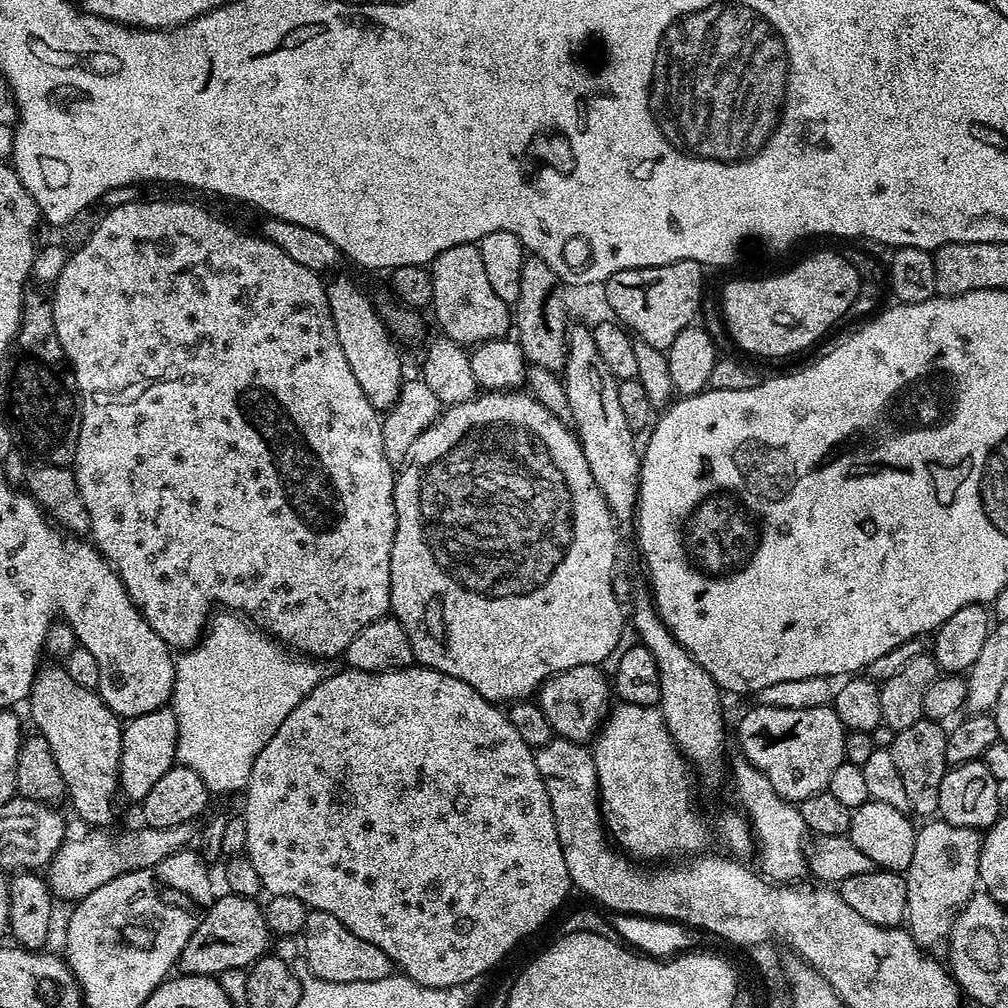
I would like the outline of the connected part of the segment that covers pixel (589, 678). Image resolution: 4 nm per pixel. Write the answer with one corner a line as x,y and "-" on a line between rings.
595,663
583,664
565,672
557,672
545,680
538,689
538,703
546,718
550,718
552,731
559,739
584,744
599,733
608,719
614,704
614,692
609,677

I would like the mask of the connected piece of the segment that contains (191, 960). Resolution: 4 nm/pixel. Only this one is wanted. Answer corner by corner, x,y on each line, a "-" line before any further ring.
223,894
207,905
206,911
199,918
199,924
194,930
192,937
186,942
178,961
178,968
181,973
195,974
198,976
212,976
220,974
216,972
228,972
231,968
249,967
250,962
255,961
261,955
260,943
270,936
268,923
265,920
265,909
255,899
235,894

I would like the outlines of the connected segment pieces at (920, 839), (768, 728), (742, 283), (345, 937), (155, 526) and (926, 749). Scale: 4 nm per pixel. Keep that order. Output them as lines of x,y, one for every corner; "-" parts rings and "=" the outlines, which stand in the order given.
930,820
925,824
927,825
916,833
914,855
906,870
905,880
907,882
906,924
917,945
927,948
926,946
934,945
947,935
952,924
950,912
962,908
965,901
977,889
983,839
977,829
954,827
941,820
=
758,706
740,720
743,759
761,772
783,800
799,802
825,791
830,774
845,763
846,729
832,707
788,709
=
812,252
785,272
730,281
720,304
733,338
746,351
756,356
792,356
822,339
843,316
849,315
861,281
858,270
844,254
=
309,911
305,918
304,956
308,959
311,975
330,982
370,982
393,975
392,960
378,946
366,942
366,938
358,938
332,912
=
132,200
129,204
120,204
112,208
100,220
100,225
88,236
88,241
67,257
61,274
51,289
50,303
54,314
54,326
58,330
58,340
62,342
64,354
71,371
74,373
74,388
78,393
78,419
80,421
80,439
76,441
76,459
74,471
78,490
82,494
82,502
88,511
88,527
90,540
100,555
112,565
116,577
124,584
129,598
136,604
137,610
144,616
154,631
163,638
173,650
187,650
205,635
209,623
208,604
221,604
221,609
243,614
255,627
263,630
271,639
279,642
285,649
304,658
339,657
354,642
354,638
370,622
389,615
392,607
392,582
390,578
390,560
394,550
396,537
396,477
394,465
386,458
386,450
382,446
382,423
378,410
362,394
362,386
358,386
358,378
350,370
350,362
346,362
346,354
342,354
342,342
338,340
338,330
332,321
332,311
328,305
328,290
321,273
308,268
302,262
294,262
290,254
276,247
263,235
247,236
228,224
223,224
212,212
207,212
200,204
187,204
184,200
=
921,718
912,726
899,729
890,749
894,766
898,766
898,774
902,774
908,808
924,816
923,818
932,818
939,813
938,790
942,786
942,778
949,763
946,758
948,732
940,728
943,727
937,721

